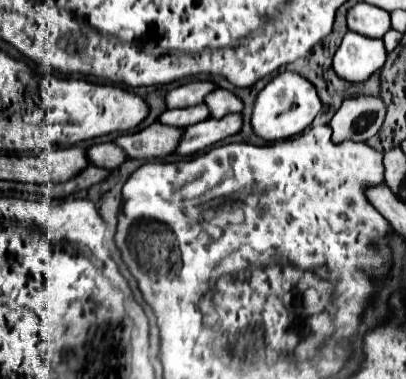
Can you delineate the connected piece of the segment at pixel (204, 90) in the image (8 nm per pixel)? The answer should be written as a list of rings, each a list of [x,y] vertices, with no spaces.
[[[191,81],[191,83],[181,85],[167,93],[167,107],[175,109],[175,107],[199,105],[207,97],[207,93],[215,91],[215,89],[219,89],[219,87],[213,81]]]

